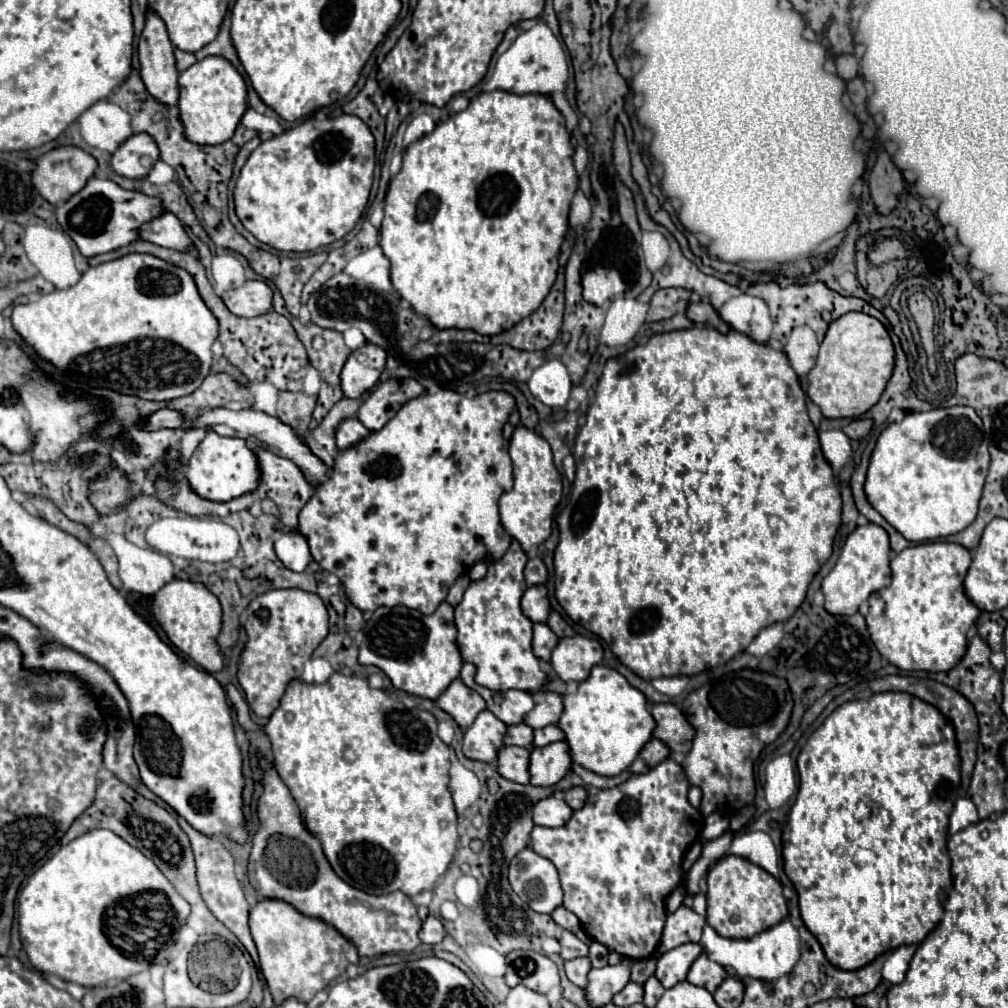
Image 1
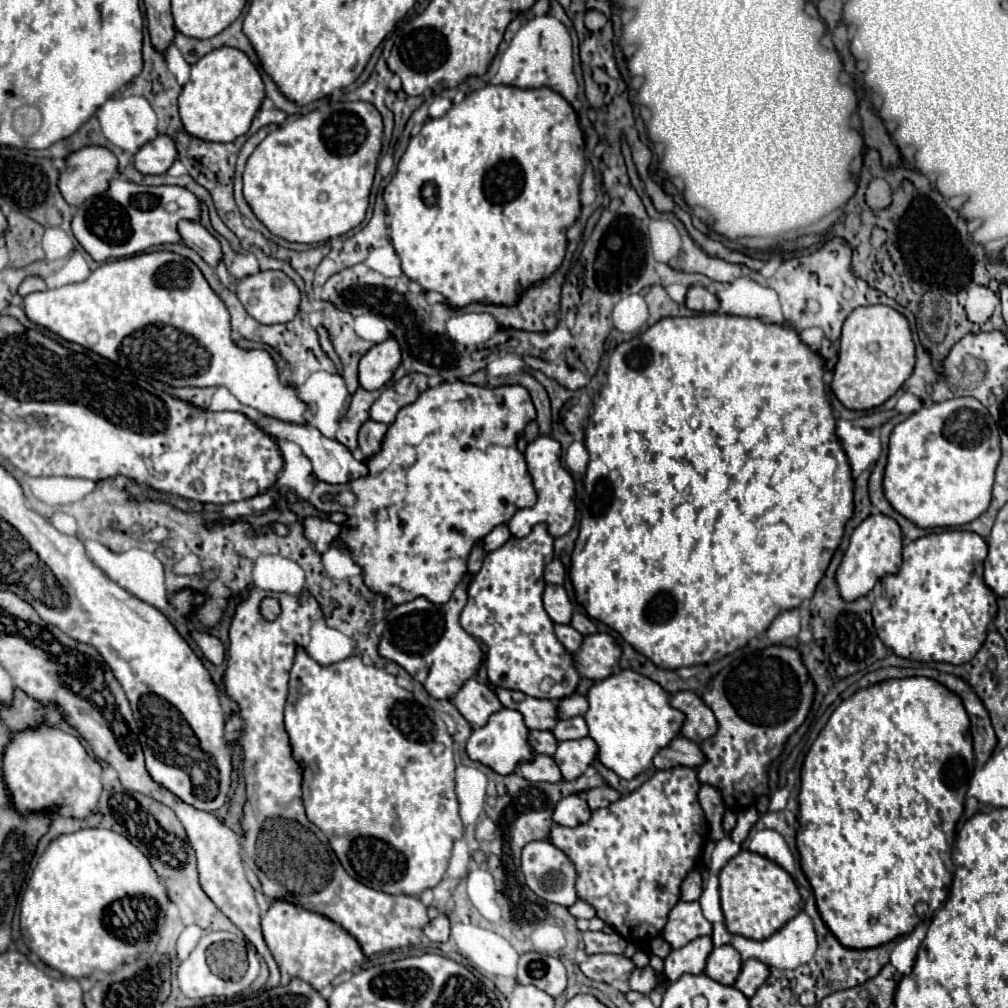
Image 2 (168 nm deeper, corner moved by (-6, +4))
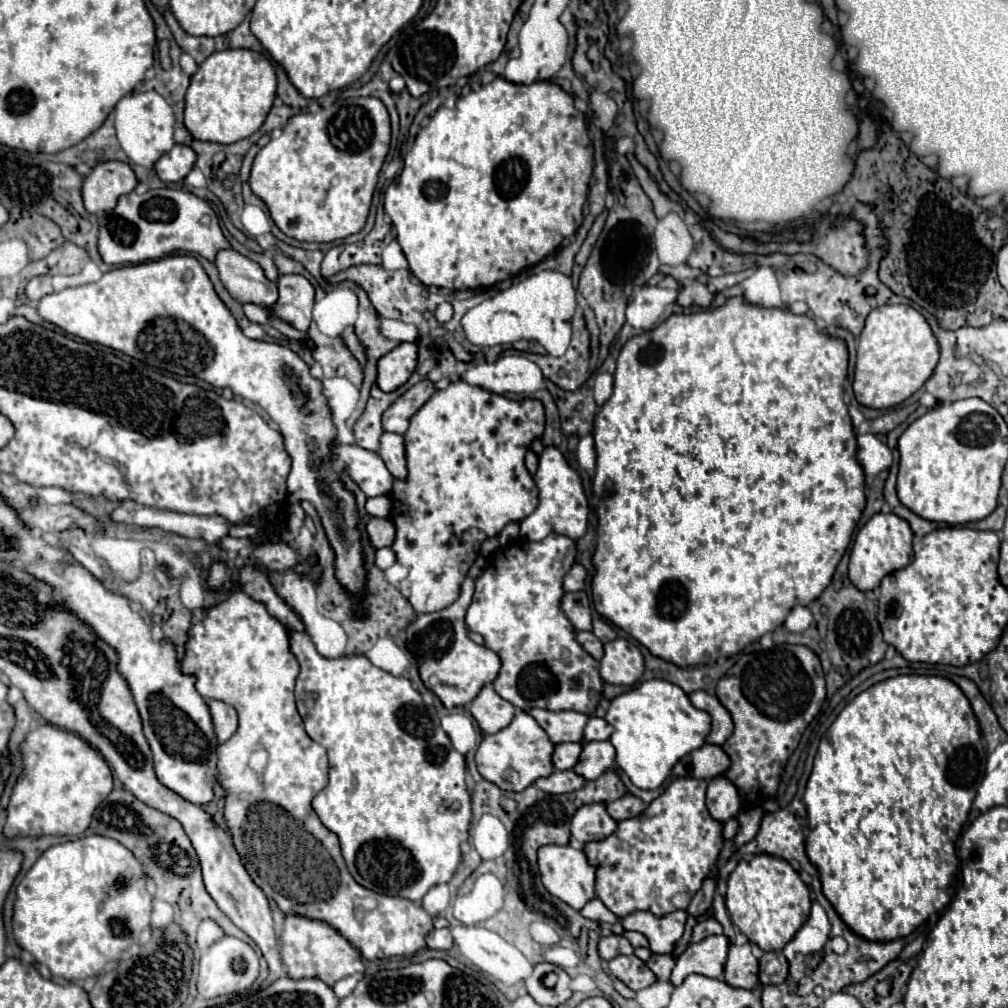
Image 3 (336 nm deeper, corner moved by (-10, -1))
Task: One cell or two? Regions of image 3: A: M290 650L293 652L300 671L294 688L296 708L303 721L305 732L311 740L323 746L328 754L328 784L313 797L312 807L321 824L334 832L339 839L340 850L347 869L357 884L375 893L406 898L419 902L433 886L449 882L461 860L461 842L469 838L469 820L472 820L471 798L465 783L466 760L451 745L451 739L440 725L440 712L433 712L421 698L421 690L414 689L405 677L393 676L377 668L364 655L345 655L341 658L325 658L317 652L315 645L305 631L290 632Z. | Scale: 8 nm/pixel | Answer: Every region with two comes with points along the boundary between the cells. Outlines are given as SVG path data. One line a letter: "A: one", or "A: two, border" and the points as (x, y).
A: one

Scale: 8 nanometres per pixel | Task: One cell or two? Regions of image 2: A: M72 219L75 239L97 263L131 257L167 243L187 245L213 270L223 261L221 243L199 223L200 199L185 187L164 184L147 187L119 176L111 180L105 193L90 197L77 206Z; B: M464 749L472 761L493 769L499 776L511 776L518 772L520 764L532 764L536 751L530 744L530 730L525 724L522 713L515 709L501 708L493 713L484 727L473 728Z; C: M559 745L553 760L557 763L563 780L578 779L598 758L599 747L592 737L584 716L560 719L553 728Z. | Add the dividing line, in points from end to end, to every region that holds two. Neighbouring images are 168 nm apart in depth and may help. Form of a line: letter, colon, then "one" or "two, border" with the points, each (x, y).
A: two, border (198, 222), (182, 219), (177, 224), (182, 242)
B: one
C: two, border (588, 736), (573, 739), (559, 742)

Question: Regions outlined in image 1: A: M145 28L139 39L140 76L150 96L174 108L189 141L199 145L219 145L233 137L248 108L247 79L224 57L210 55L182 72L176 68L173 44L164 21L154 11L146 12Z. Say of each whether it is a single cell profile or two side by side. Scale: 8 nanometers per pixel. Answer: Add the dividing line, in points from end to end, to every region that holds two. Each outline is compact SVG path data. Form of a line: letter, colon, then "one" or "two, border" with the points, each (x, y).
A: two, border (180, 72), (177, 75), (179, 93), (176, 109)

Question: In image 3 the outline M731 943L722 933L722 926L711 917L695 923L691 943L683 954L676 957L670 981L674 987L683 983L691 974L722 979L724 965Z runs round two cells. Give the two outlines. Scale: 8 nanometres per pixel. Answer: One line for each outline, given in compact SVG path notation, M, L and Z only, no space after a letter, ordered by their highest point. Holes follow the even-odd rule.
M714 917L703 920L702 922L697 921L693 925L691 943L702 942L707 936L720 934L722 934L722 926Z
M723 933L707 936L702 942L690 943L683 954L676 957L674 970L670 975L672 985L681 985L691 974L722 979L730 945Z

